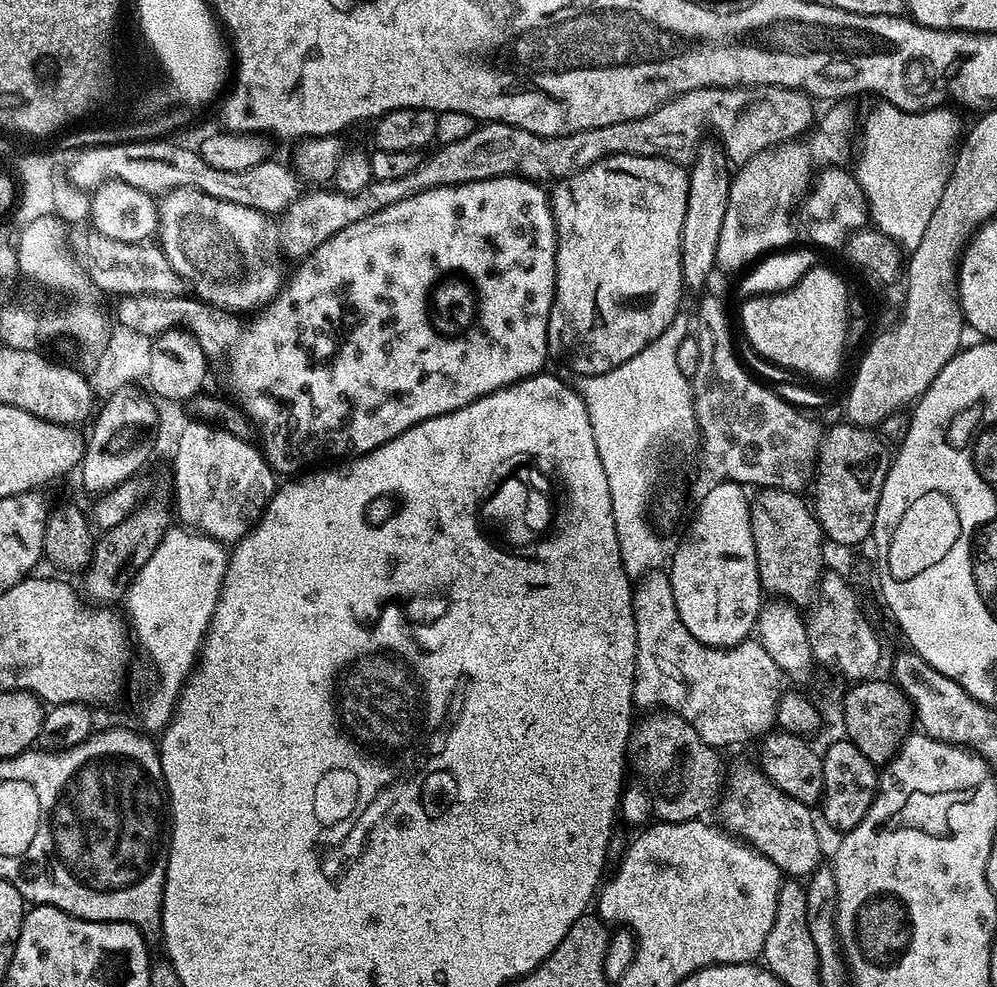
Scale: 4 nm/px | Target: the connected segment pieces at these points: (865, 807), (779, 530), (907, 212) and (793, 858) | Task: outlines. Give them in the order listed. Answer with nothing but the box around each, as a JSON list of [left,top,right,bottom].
[[822,738,878,834],[750,488,826,606],[854,102,962,250],[718,767,821,878]]

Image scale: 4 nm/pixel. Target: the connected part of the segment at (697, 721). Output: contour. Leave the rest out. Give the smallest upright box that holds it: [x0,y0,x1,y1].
[632,570,782,750]

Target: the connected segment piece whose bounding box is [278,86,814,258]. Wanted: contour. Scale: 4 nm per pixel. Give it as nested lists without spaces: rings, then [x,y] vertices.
[[[699,88],[683,92],[655,108],[650,115],[637,120],[614,122],[614,126],[582,130],[565,136],[543,137],[509,124],[484,122],[459,142],[439,145],[429,160],[428,157],[421,159],[420,165],[410,174],[402,174],[402,178],[372,179],[364,190],[353,196],[335,190],[308,190],[312,192],[305,196],[304,193],[297,195],[294,203],[279,217],[278,232],[289,254],[303,258],[322,246],[326,238],[338,234],[338,230],[346,230],[346,226],[358,222],[364,216],[378,214],[378,210],[386,210],[386,206],[394,206],[396,202],[431,188],[499,176],[521,176],[523,180],[555,182],[573,176],[578,170],[604,160],[607,156],[618,154],[660,156],[663,160],[687,165],[696,156],[696,149],[702,143],[700,131],[703,128],[716,131],[715,139],[722,145],[729,161],[739,166],[767,148],[803,137],[814,124],[812,104],[813,97],[796,88]]]

